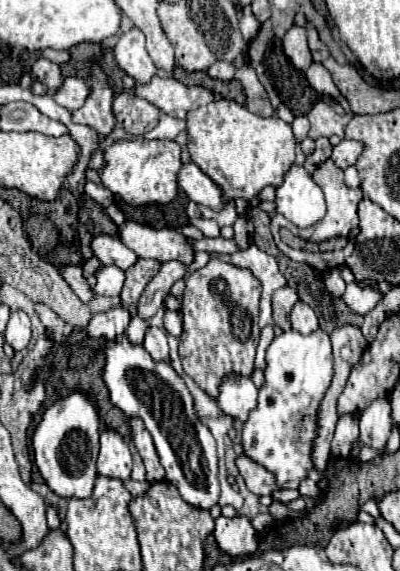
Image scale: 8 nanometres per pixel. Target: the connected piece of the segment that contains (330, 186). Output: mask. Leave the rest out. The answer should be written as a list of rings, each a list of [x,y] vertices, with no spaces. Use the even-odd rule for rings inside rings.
[[[328,159],[328,161],[324,161],[324,163],[320,163],[320,165],[316,167],[316,171],[314,171],[312,177],[314,177],[314,181],[322,187],[322,191],[324,191],[324,195],[326,195],[328,211],[326,211],[324,219],[320,219],[316,225],[312,225],[312,227],[308,227],[308,229],[300,229],[300,227],[296,227],[296,225],[292,225],[288,219],[284,219],[284,215],[276,213],[276,215],[272,217],[270,227],[272,227],[272,235],[274,235],[278,247],[282,247],[282,241],[280,241],[280,235],[278,235],[278,231],[280,231],[282,227],[290,229],[294,235],[298,235],[298,237],[302,237],[302,239],[306,239],[306,241],[316,241],[316,243],[320,243],[320,241],[326,241],[326,239],[332,239],[332,237],[348,237],[350,229],[354,229],[354,227],[358,225],[358,213],[356,213],[356,209],[358,209],[358,203],[360,203],[360,199],[362,199],[362,191],[360,191],[360,189],[350,189],[350,187],[346,187],[346,183],[344,183],[344,171],[342,171],[340,167],[336,167],[336,163],[334,163],[332,159]]]

